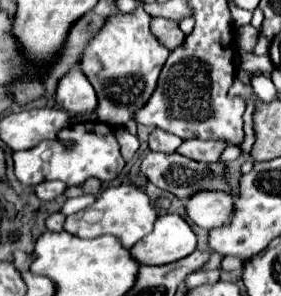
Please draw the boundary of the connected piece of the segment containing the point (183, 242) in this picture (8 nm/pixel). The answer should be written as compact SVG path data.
M159 215L155 229L135 243L129 253L137 257L141 265L165 265L179 261L195 251L197 237L189 223L179 215Z

